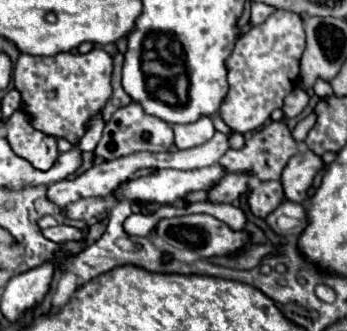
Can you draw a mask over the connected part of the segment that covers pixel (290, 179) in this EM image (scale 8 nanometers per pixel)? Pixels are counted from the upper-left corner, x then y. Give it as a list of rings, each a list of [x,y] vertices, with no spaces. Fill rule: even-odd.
[[[313,150],[293,156],[293,160],[289,160],[289,164],[285,166],[285,172],[281,176],[281,182],[285,188],[285,198],[291,202],[305,202],[309,196],[313,178],[321,168],[327,168],[327,164]]]

